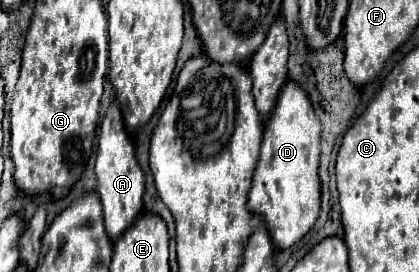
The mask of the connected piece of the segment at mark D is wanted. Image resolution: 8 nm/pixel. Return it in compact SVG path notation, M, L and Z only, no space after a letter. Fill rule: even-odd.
M293 81L281 89L281 99L265 123L261 155L249 191L247 207L251 213L263 217L269 227L269 235L279 249L289 249L315 225L321 207L321 181L317 175L319 167L319 139L321 125L313 113L307 93Z

